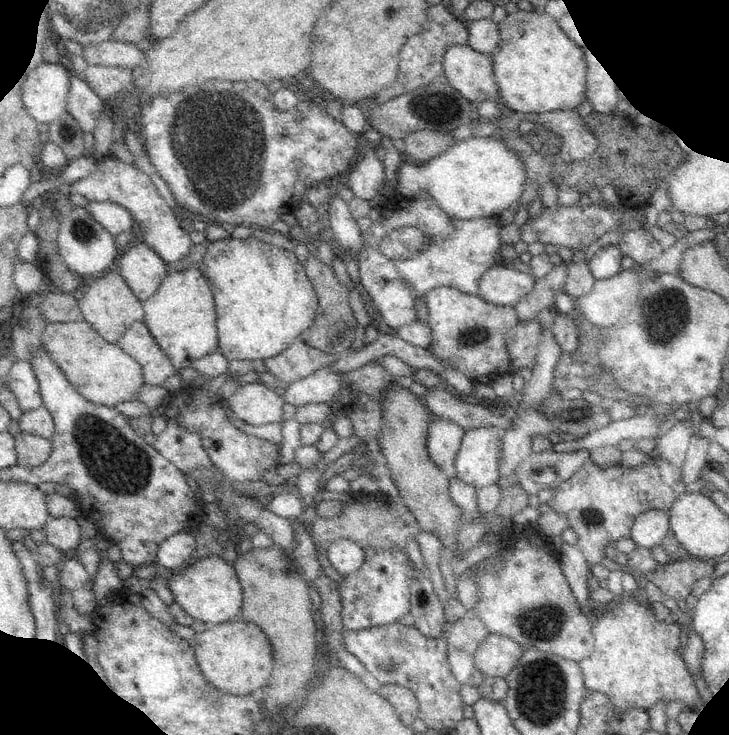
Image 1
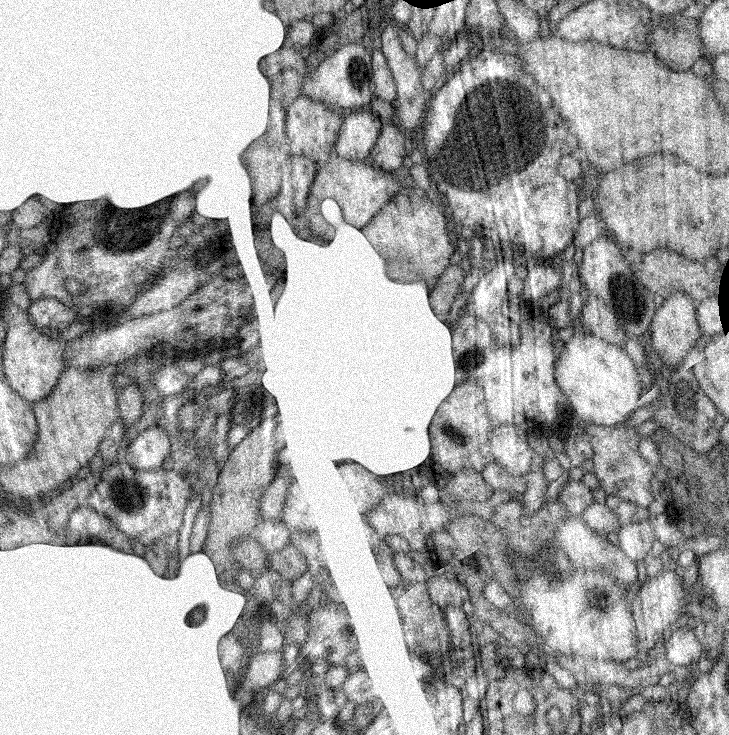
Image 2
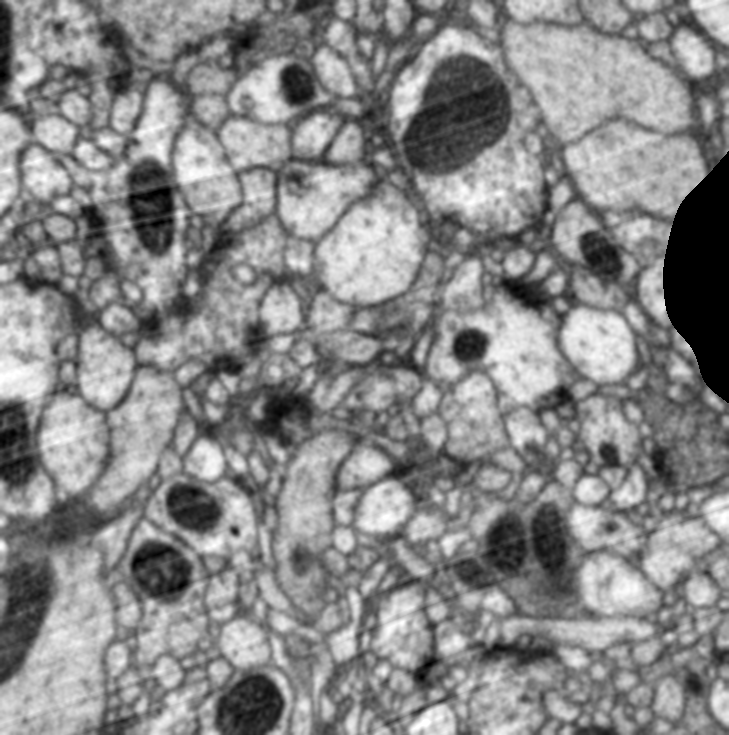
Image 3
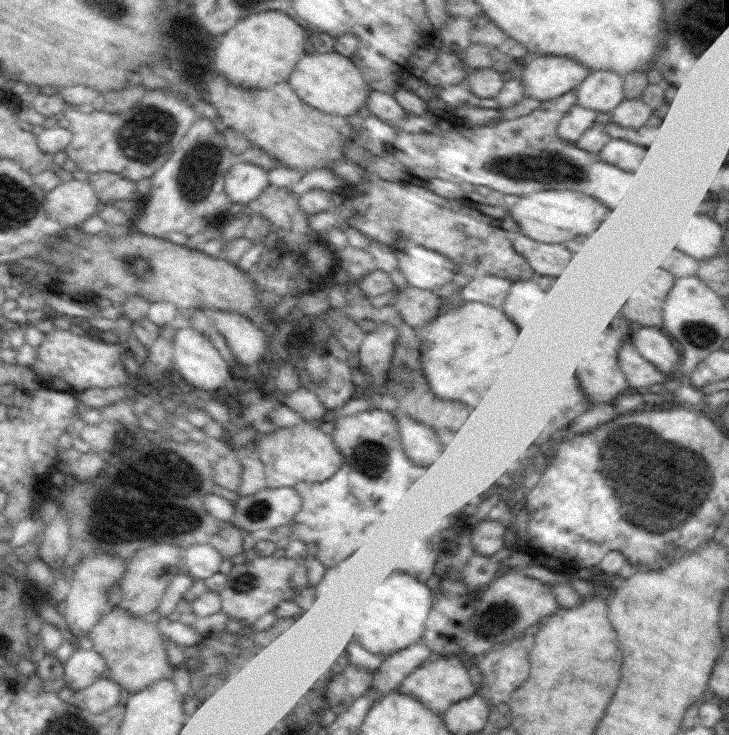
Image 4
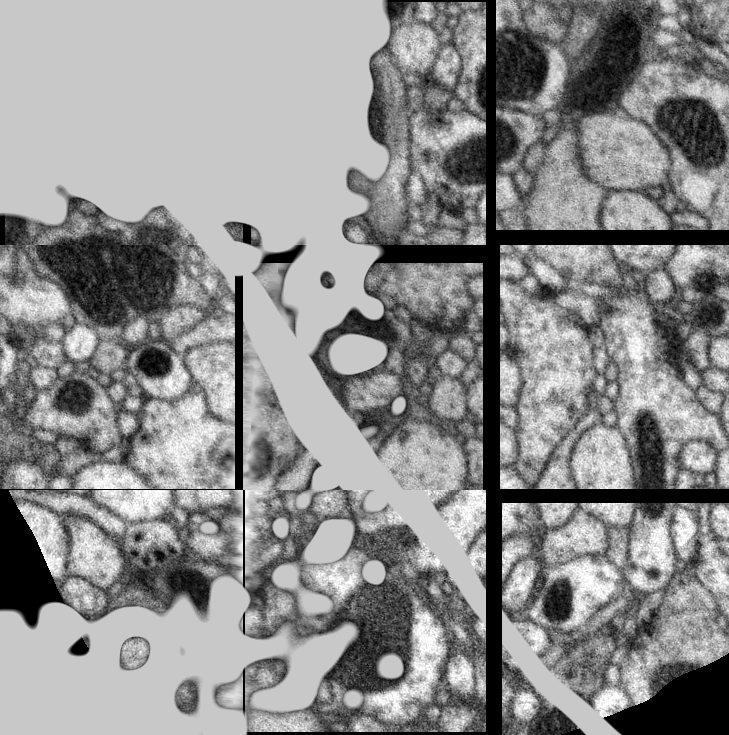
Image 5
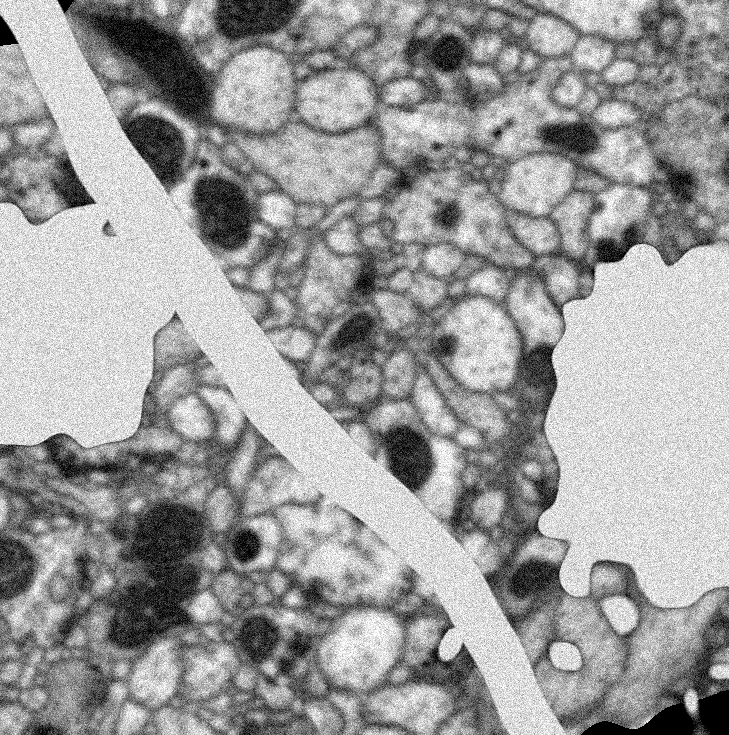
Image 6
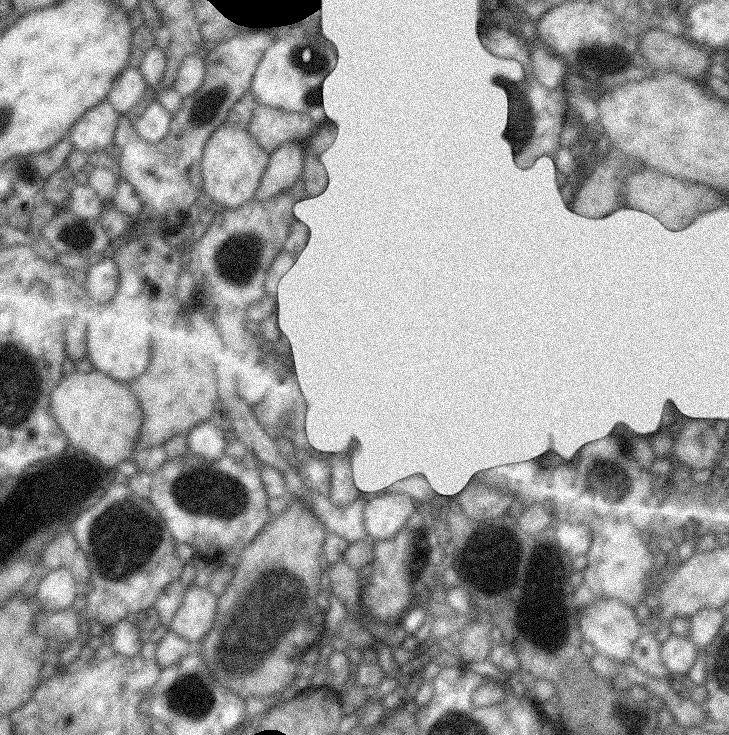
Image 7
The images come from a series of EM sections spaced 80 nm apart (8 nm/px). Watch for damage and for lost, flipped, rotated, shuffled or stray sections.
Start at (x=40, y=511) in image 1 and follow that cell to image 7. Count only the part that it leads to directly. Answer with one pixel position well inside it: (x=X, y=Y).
(x=96, y=129)

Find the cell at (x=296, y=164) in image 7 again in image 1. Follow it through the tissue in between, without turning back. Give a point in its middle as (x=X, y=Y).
(x=137, y=342)

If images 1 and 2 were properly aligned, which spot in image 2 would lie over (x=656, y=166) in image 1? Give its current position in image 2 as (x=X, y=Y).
(x=715, y=521)

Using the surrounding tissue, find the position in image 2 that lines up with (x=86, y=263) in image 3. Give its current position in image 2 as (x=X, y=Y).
(x=33, y=255)

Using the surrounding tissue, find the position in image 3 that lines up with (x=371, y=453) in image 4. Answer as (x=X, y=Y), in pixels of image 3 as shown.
(x=467, y=342)

